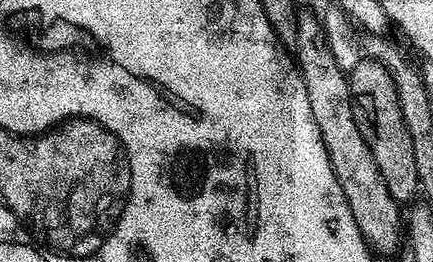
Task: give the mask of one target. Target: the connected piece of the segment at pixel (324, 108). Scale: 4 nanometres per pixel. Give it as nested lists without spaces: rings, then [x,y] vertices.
[[[318,20],[299,22],[297,64],[305,91],[309,91],[309,107],[313,107],[313,119],[317,119],[317,131],[321,131],[333,175],[337,175],[337,183],[341,183],[341,191],[349,203],[349,211],[353,211],[357,227],[370,246],[391,244],[401,233],[401,205],[389,195],[389,189],[381,179],[381,170],[377,168],[377,159],[373,159],[373,151],[369,151],[369,143],[365,143],[357,119],[353,119],[355,104],[351,102],[351,82],[327,50]]]

